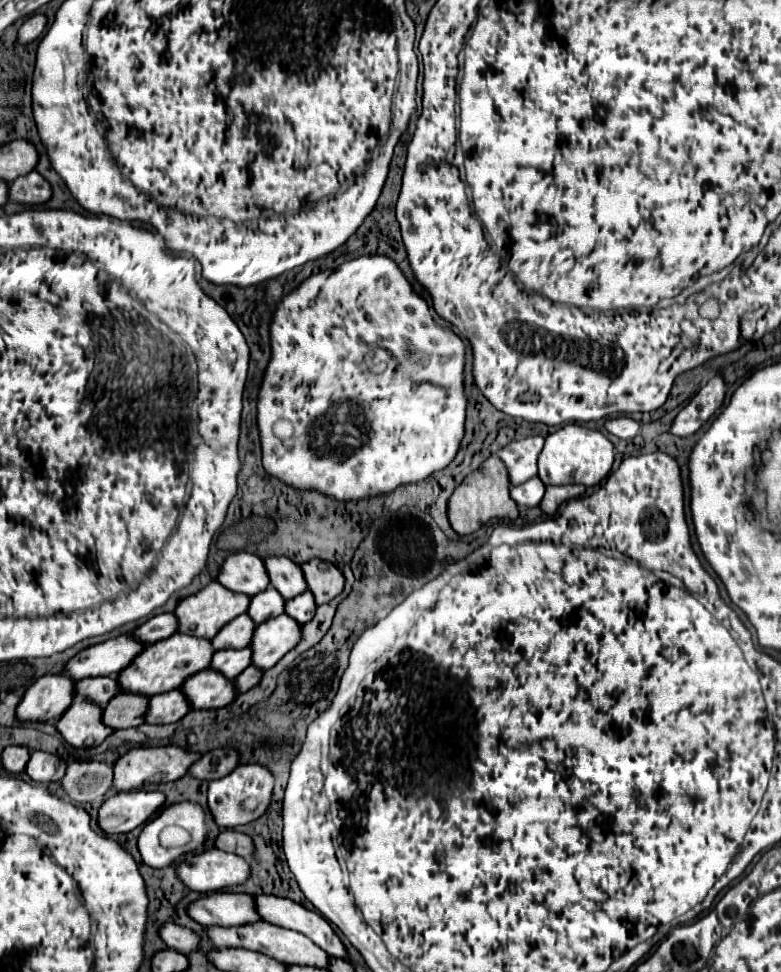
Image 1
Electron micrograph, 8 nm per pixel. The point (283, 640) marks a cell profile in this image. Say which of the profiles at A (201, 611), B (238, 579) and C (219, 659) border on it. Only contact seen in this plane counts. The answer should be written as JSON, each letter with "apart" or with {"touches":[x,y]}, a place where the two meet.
{"A":"apart","B":"apart","C":{"touches":[249,655]}}

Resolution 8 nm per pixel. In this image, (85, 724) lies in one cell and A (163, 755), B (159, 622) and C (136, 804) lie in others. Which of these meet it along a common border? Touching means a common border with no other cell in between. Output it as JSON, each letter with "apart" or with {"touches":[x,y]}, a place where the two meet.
{"A":"apart","B":"apart","C":"apart"}

